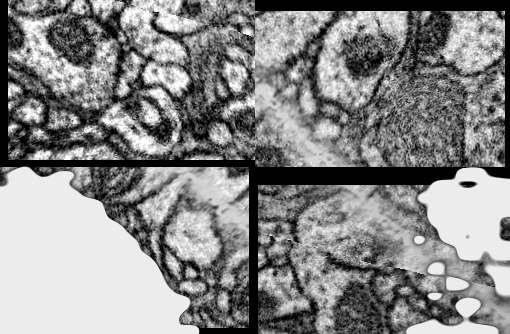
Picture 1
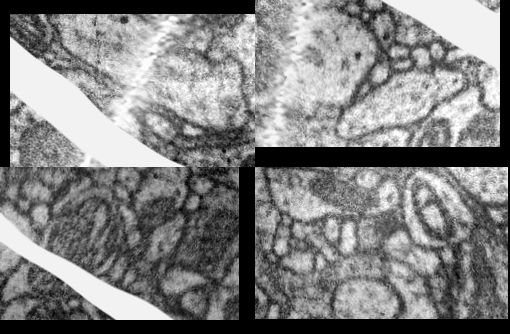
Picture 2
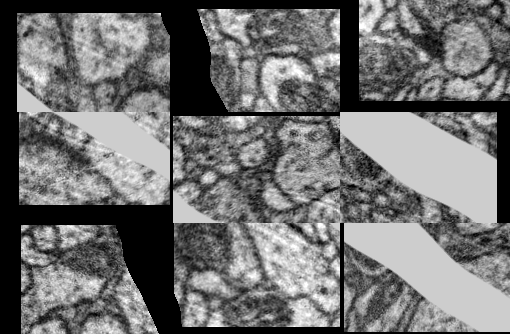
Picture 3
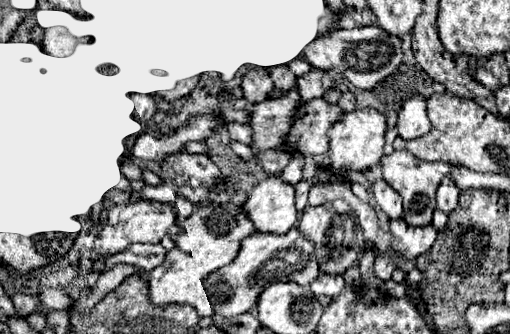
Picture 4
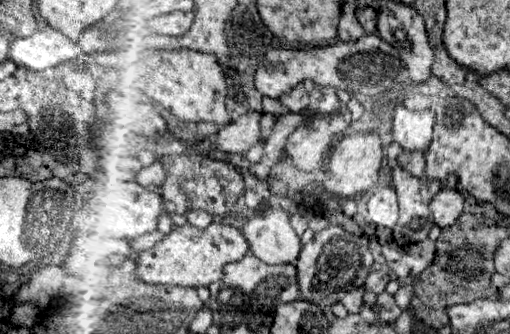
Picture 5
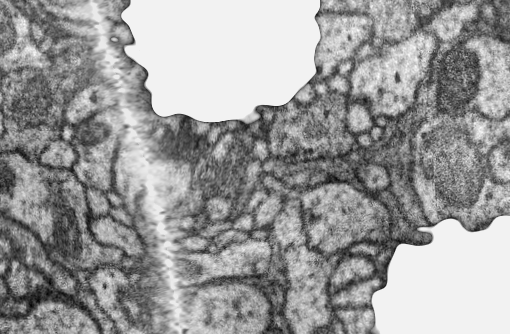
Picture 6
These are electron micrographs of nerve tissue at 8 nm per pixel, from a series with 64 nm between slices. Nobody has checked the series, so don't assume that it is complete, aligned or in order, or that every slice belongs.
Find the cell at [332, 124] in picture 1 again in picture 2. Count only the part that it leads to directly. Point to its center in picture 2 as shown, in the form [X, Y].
[373, 3]

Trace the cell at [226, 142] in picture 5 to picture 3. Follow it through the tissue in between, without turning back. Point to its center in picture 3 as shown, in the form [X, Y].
[483, 118]

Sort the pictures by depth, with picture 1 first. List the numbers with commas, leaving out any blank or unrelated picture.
1, 2, 3, 6, 5, 4

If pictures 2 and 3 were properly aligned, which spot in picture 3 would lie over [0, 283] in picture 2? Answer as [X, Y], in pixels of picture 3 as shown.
[313, 43]

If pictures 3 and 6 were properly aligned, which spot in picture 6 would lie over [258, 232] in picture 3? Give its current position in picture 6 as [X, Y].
[349, 19]

